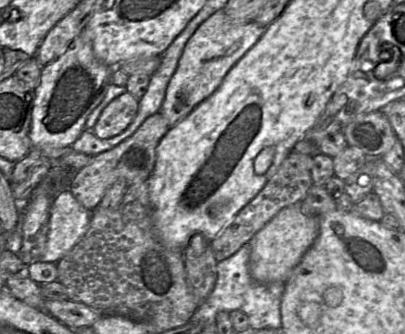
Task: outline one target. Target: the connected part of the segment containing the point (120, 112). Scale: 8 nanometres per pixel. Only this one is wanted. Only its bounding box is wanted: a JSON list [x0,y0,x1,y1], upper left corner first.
[91,91,139,139]

